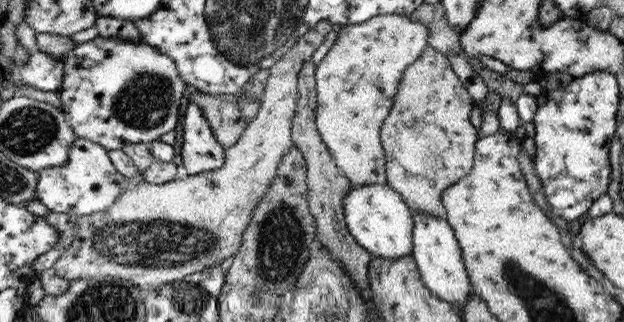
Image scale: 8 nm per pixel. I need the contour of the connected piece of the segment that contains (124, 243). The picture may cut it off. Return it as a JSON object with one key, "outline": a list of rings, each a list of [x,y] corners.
{"outline":[[[319,21],[315,28],[299,37],[291,49],[267,70],[269,73],[261,107],[255,119],[250,121],[243,130],[239,141],[233,147],[226,149],[226,164],[222,168],[163,184],[143,181],[137,187],[123,192],[117,203],[111,205],[109,209],[89,216],[78,216],[72,243],[61,256],[56,258],[52,267],[54,272],[69,282],[85,278],[93,279],[97,276],[105,278],[117,276],[134,282],[139,289],[147,293],[147,289],[161,287],[167,281],[180,282],[194,273],[207,271],[207,268],[215,264],[227,265],[239,250],[243,232],[247,229],[255,206],[263,200],[269,184],[278,175],[277,169],[282,157],[294,145],[291,125],[299,99],[299,73],[331,31],[331,23]]]}

